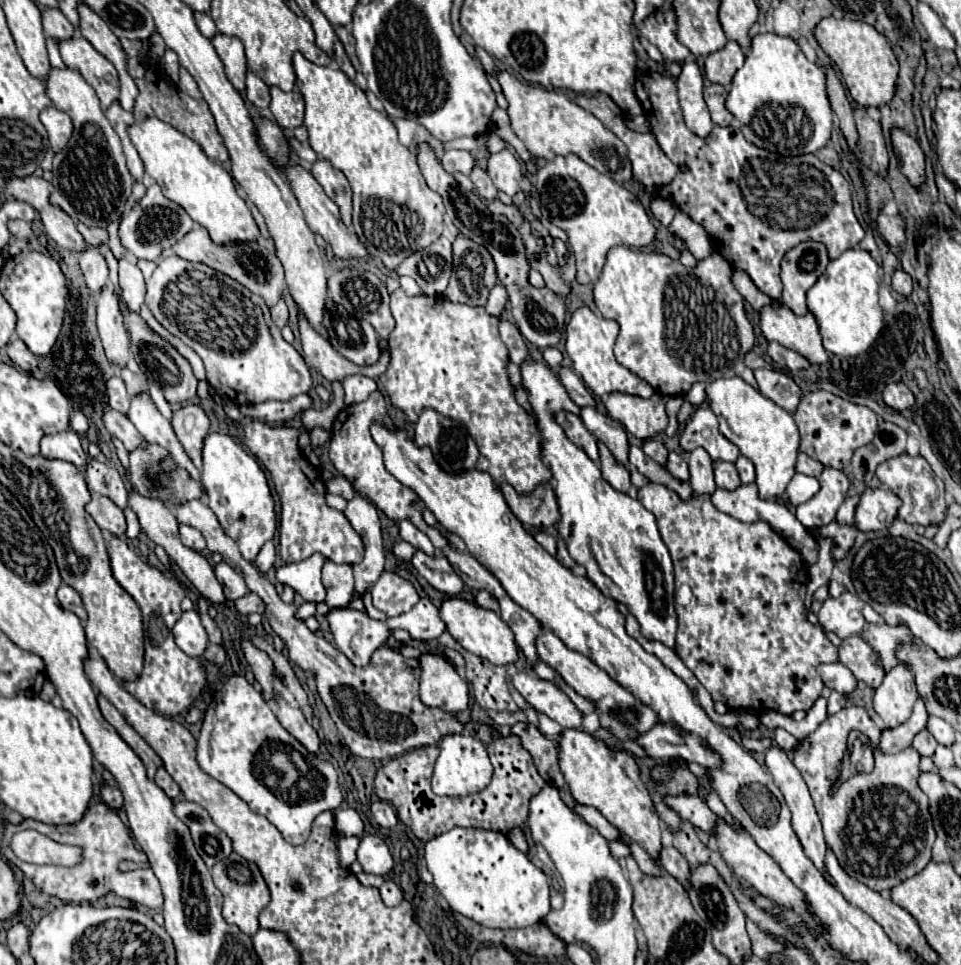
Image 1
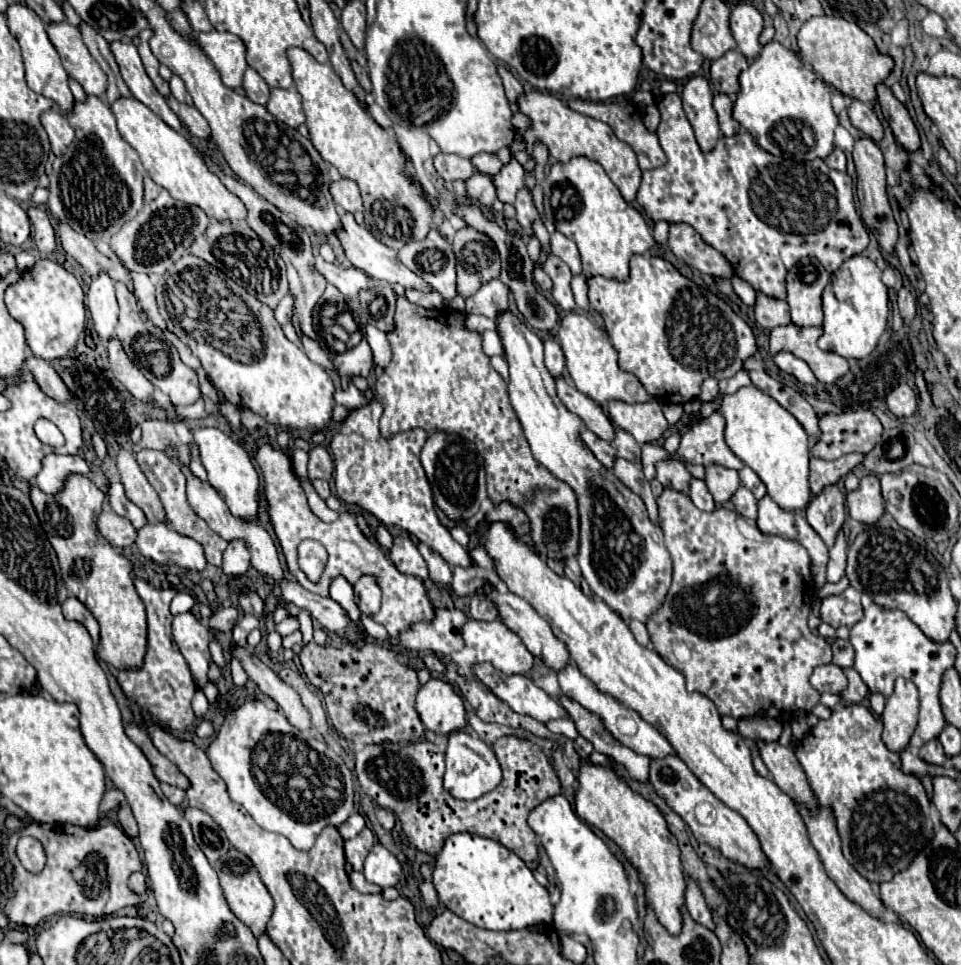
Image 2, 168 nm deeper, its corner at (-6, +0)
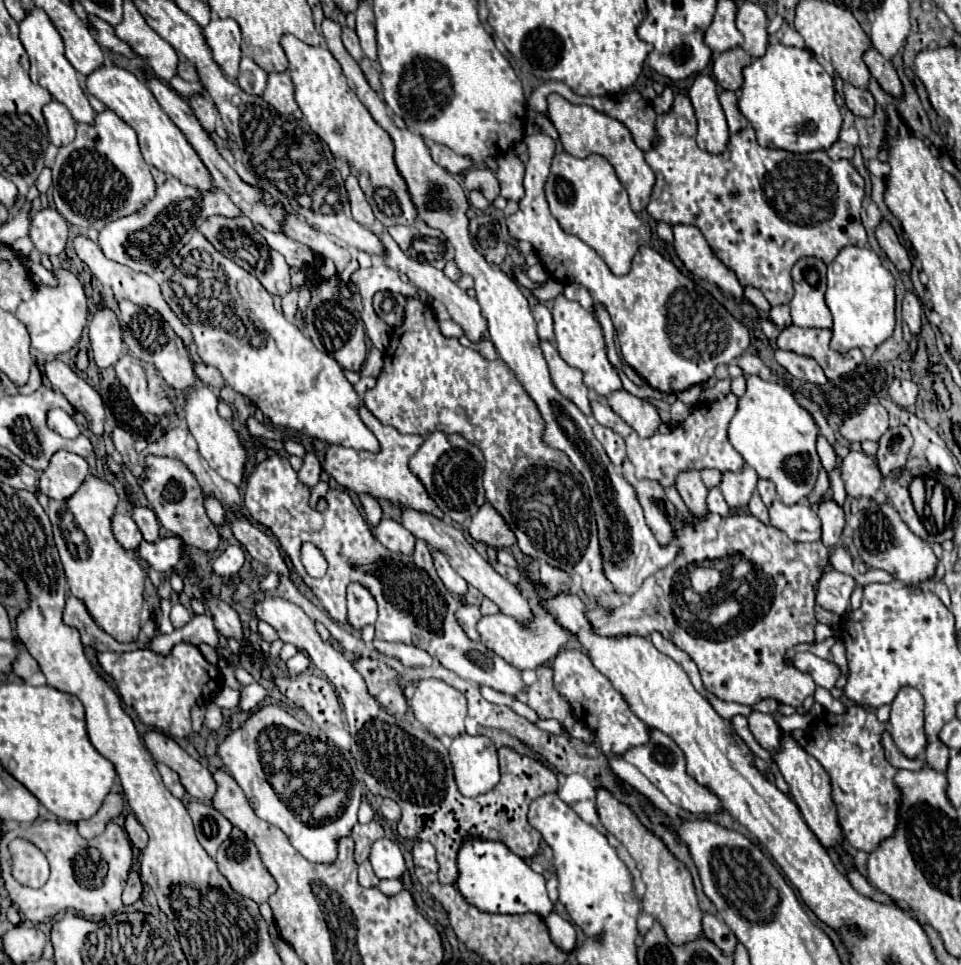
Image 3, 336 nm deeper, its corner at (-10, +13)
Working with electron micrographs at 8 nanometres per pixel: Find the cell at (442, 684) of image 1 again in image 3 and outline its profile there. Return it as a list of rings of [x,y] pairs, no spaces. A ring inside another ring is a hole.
[[[436,678],[420,680],[410,700],[416,720],[434,736],[458,736],[464,732],[466,698],[454,686]]]

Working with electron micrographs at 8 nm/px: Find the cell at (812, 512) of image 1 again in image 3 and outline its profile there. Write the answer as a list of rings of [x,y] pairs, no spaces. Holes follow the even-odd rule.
[[[824,498],[818,504],[818,516],[822,520],[822,542],[832,548],[838,544],[842,528],[844,528],[844,508],[836,504],[836,500]]]

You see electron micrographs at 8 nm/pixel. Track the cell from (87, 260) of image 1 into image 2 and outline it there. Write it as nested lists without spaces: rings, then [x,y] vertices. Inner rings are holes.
[[[100,275],[92,281],[86,293],[86,305],[90,309],[98,339],[110,341],[118,323],[118,303],[114,295],[114,283],[108,279],[108,275]]]

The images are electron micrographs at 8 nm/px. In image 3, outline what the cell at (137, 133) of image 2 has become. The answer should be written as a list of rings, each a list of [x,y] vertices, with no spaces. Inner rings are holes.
[[[114,64],[100,66],[90,76],[86,76],[86,92],[102,100],[110,110],[114,110],[126,124],[130,124],[136,130],[142,156],[148,164],[156,166],[166,174],[176,176],[186,186],[196,186],[198,190],[214,188],[208,168],[204,166],[196,150],[190,146],[190,142],[184,138],[182,130],[166,116],[166,112],[160,108],[154,94],[150,92],[150,88],[144,82],[140,82],[132,72],[118,68]]]

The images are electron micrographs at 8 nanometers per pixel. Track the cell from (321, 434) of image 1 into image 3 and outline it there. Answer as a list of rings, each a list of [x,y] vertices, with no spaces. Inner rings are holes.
[[[308,452],[304,456],[304,466],[298,472],[298,478],[306,484],[306,486],[316,486],[316,482],[320,480],[320,458],[314,452]]]

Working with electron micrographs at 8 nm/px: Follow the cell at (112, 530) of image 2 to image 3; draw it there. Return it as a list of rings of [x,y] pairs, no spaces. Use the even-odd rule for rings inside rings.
[[[116,512],[112,516],[112,532],[116,536],[116,540],[132,550],[132,548],[138,548],[138,544],[142,542],[142,534],[140,534],[140,528],[138,524],[132,520],[130,514],[124,514],[124,512]]]

